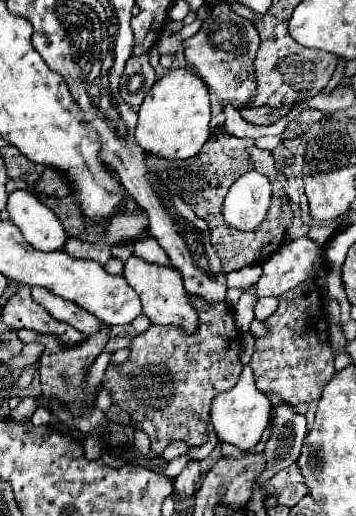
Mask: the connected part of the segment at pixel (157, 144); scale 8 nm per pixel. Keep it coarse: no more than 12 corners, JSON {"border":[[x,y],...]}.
{"border":[[169,70],[139,106],[137,144],[195,156],[211,134],[209,92]]}

